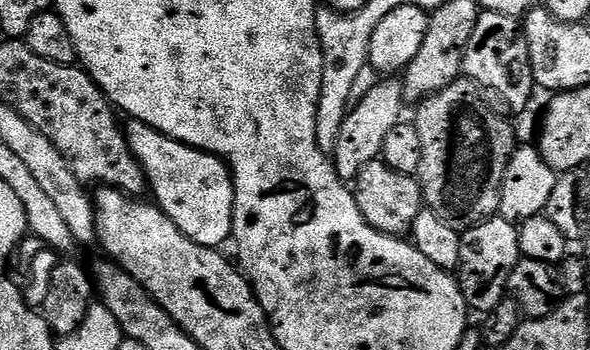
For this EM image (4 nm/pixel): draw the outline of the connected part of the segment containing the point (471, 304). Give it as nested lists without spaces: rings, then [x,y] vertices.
[[[501,215],[492,216],[482,224],[464,229],[459,242],[459,262],[455,269],[455,279],[466,305],[474,313],[494,312],[499,302],[506,299],[509,279],[522,258],[518,225],[507,222]]]

